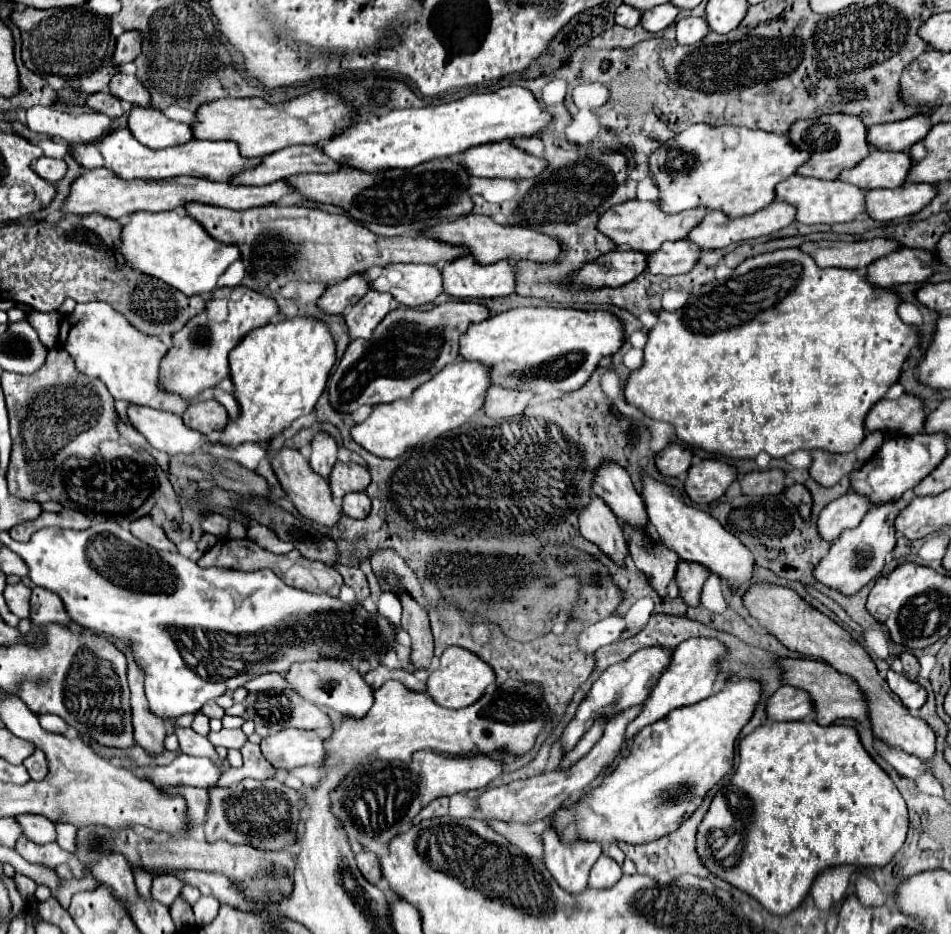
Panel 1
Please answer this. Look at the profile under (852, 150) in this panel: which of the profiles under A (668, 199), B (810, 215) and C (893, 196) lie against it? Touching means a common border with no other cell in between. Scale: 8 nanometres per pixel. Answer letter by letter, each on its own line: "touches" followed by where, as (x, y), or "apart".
A: touches (802, 149)
B: touches (816, 177)
C: apart

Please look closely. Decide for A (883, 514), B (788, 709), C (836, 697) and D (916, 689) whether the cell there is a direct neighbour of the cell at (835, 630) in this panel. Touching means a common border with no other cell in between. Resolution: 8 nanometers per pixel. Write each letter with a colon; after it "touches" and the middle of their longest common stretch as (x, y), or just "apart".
A: apart
B: apart
C: touches (847, 674)
D: touches (895, 694)

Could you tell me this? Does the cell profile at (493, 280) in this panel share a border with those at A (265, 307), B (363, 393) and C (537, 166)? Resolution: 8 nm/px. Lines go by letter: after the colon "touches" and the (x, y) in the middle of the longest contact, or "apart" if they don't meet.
A: apart
B: touches (461, 299)
C: apart

